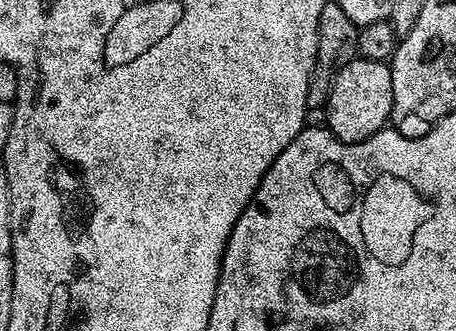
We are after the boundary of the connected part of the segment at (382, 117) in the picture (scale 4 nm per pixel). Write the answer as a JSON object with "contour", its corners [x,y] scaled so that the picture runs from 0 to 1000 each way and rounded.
{"contour":[[[781,175],[763,187],[763,199],[754,199],[754,211],[746,211],[728,248],[724,293],[711,329],[711,375],[746,429],[779,435],[849,384],[857,332],[860,224],[853,190]]]}

